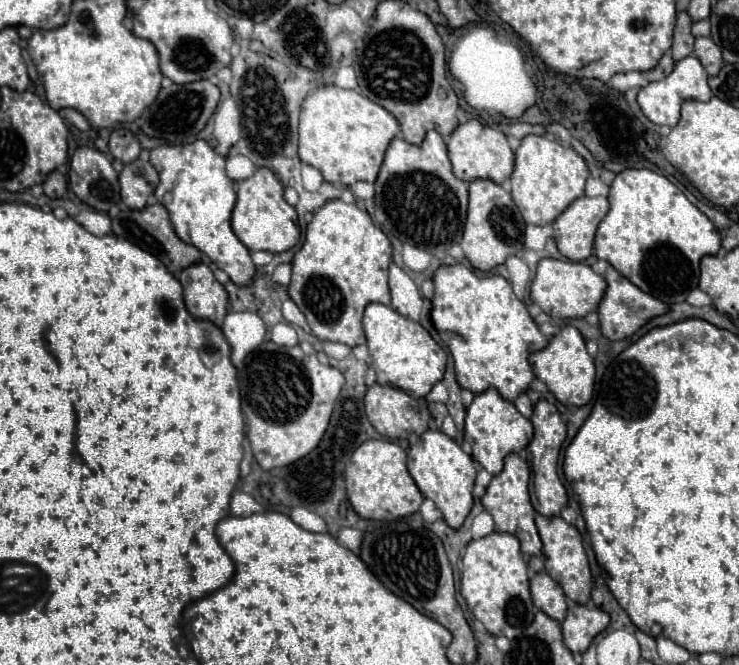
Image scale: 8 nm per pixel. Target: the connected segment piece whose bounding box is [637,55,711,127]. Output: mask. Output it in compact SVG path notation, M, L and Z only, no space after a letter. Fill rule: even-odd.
M693 55L677 61L677 65L675 65L675 69L669 77L661 79L661 81L655 81L655 83L649 83L637 95L637 101L643 109L643 113L647 115L647 119L657 123L657 125L669 125L669 127L677 125L681 103L687 101L687 99L695 99L695 101L711 99L711 89L707 85L707 71L699 63L699 59L693 57Z

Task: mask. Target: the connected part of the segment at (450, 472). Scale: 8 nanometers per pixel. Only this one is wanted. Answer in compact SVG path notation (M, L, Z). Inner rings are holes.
M429 429L411 445L407 455L407 469L415 479L419 491L443 513L445 523L451 529L459 529L473 507L473 483L477 473L473 459L463 453L463 449L445 433Z

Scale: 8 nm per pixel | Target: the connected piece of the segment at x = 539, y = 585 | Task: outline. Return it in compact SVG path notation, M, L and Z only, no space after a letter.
M537 573L531 579L531 597L537 609L547 613L555 621L563 621L567 613L567 603L565 603L565 593L555 583L547 573Z

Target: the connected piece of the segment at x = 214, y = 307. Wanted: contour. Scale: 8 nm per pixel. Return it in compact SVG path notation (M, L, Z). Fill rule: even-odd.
M199 261L185 267L179 273L183 287L183 299L187 311L197 319L209 319L215 325L223 325L227 313L227 291L217 281L209 263Z

